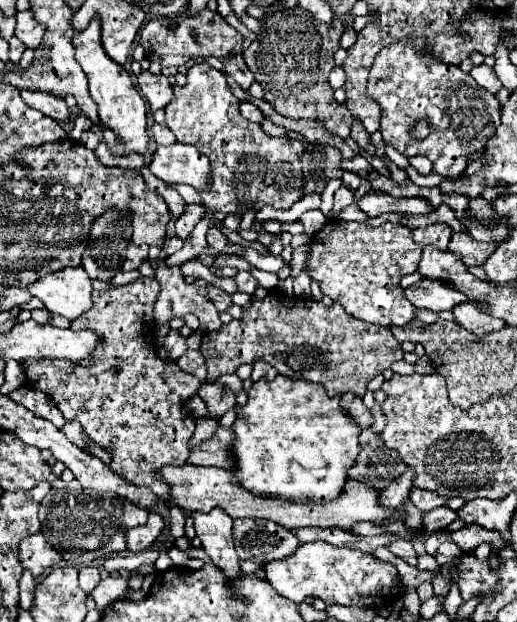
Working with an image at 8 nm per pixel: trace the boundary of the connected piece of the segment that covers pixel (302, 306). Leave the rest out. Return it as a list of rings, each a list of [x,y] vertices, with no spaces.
[[[267,294],[263,300],[253,298],[243,318],[231,320],[217,336],[203,336],[201,354],[207,360],[207,384],[223,374],[233,374],[241,364],[263,360],[287,378],[305,378],[321,384],[327,396],[341,396],[345,392],[365,396],[369,380],[403,358],[397,340],[395,348],[391,346],[393,336],[387,328],[353,320],[341,304],[329,308],[311,298],[301,300],[295,296]]]

